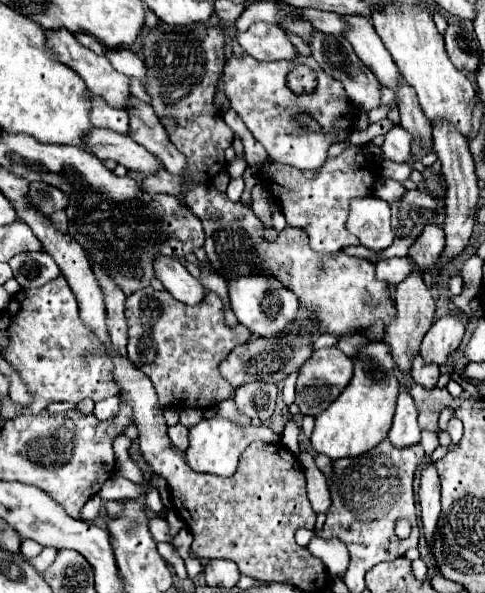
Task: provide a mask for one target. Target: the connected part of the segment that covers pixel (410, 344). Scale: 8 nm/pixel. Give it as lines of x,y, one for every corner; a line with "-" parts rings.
413,274
407,280
403,280
401,284
397,284
397,290
395,290
395,306
397,306
397,316
393,318
393,324
389,324
389,328
385,330
385,338
383,340
389,344
391,354
393,354
395,362
397,362
397,368
405,376
411,376
413,356
419,354
419,344
421,344
425,332
433,324
435,300
431,298
431,292
425,286
423,278
419,274

